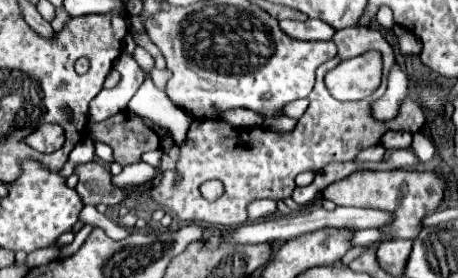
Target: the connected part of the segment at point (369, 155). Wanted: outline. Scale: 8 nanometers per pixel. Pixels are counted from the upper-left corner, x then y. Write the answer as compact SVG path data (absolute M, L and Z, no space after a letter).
M374 145L374 147L368 147L364 151L358 153L358 161L382 161L384 157L384 149L380 145Z

